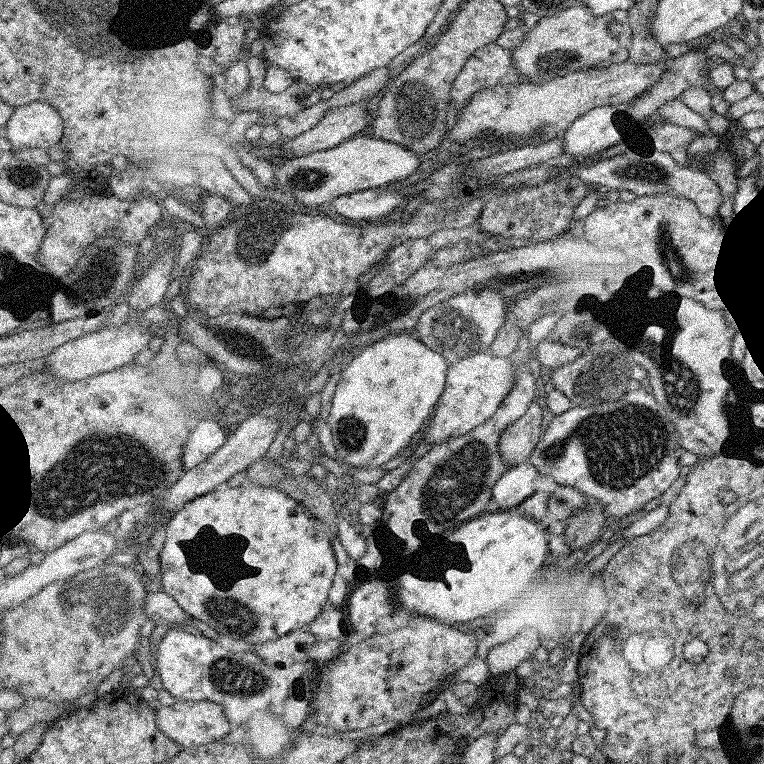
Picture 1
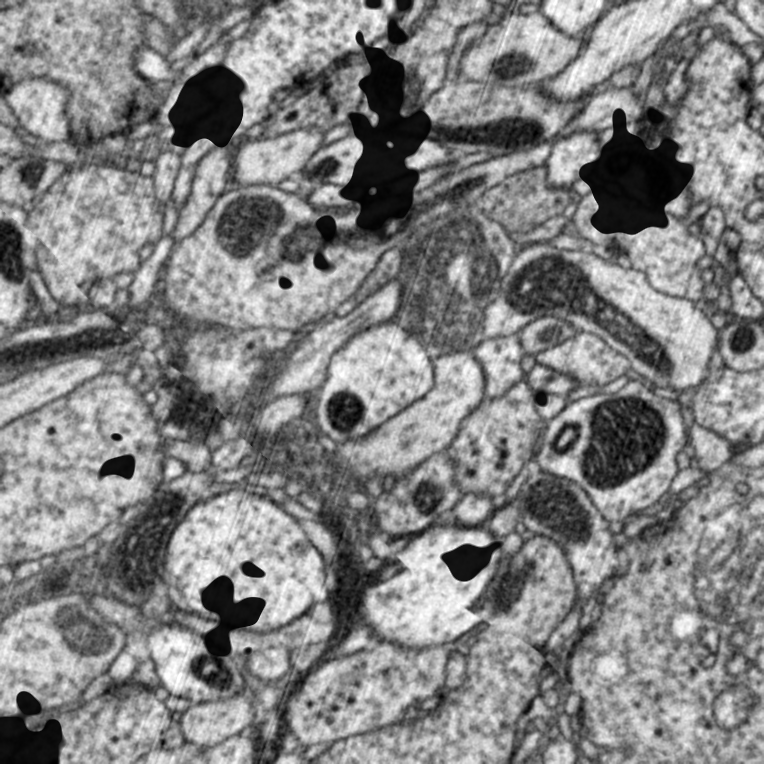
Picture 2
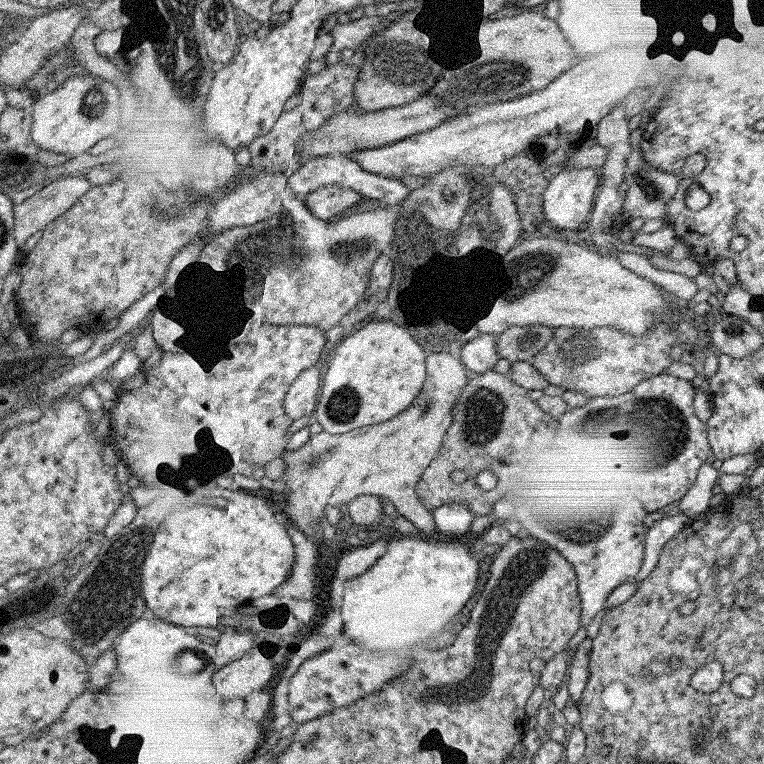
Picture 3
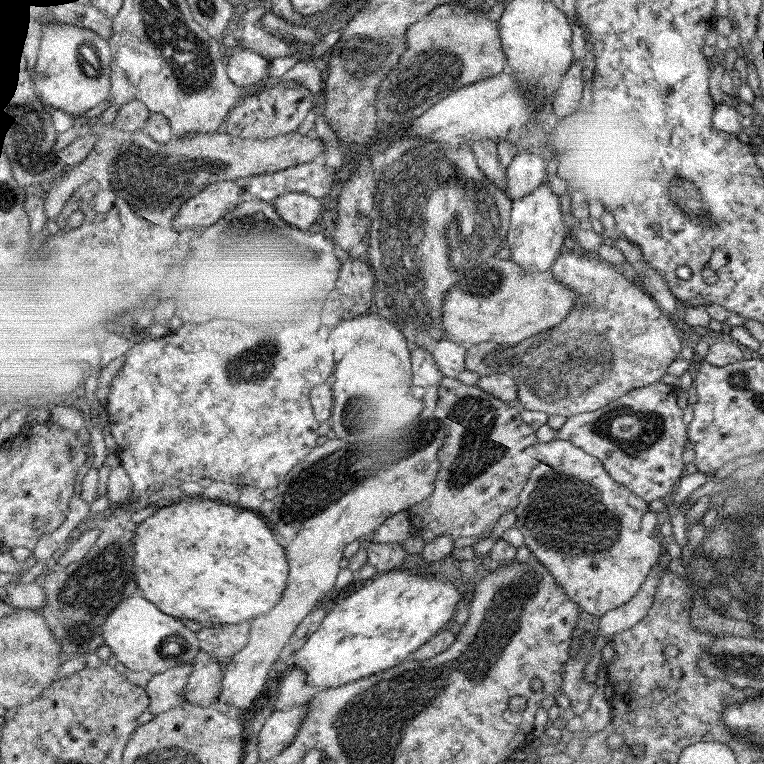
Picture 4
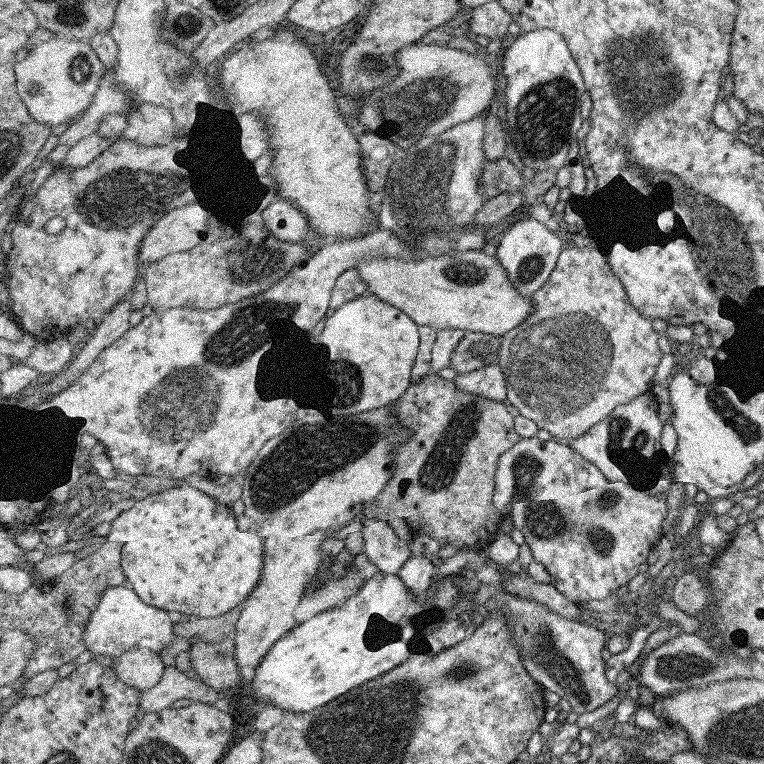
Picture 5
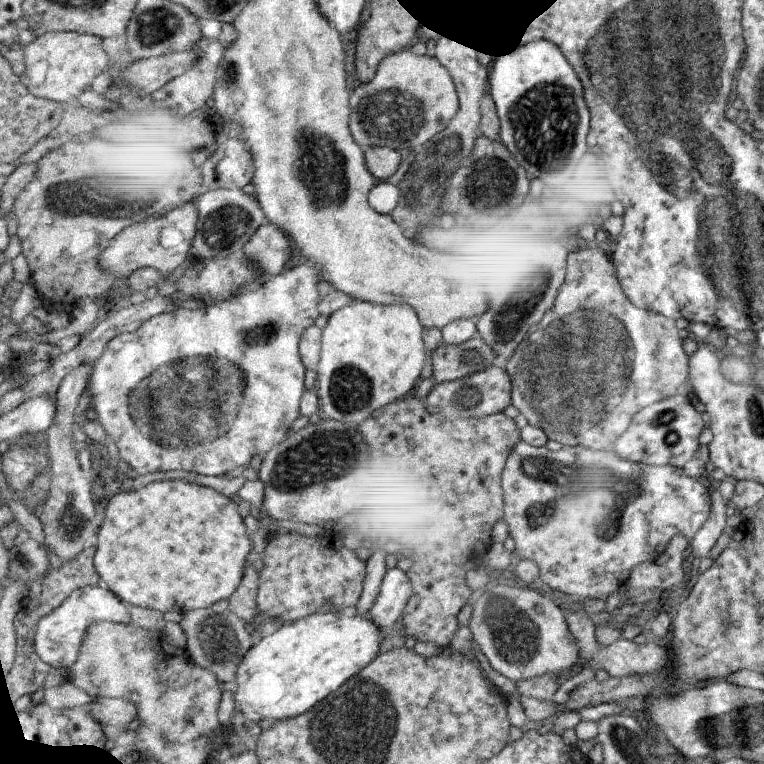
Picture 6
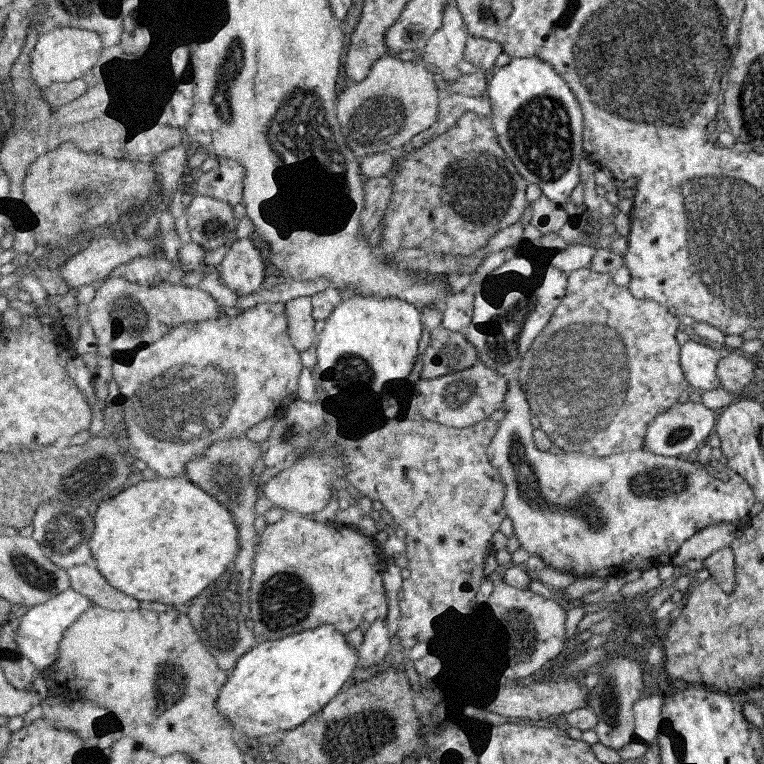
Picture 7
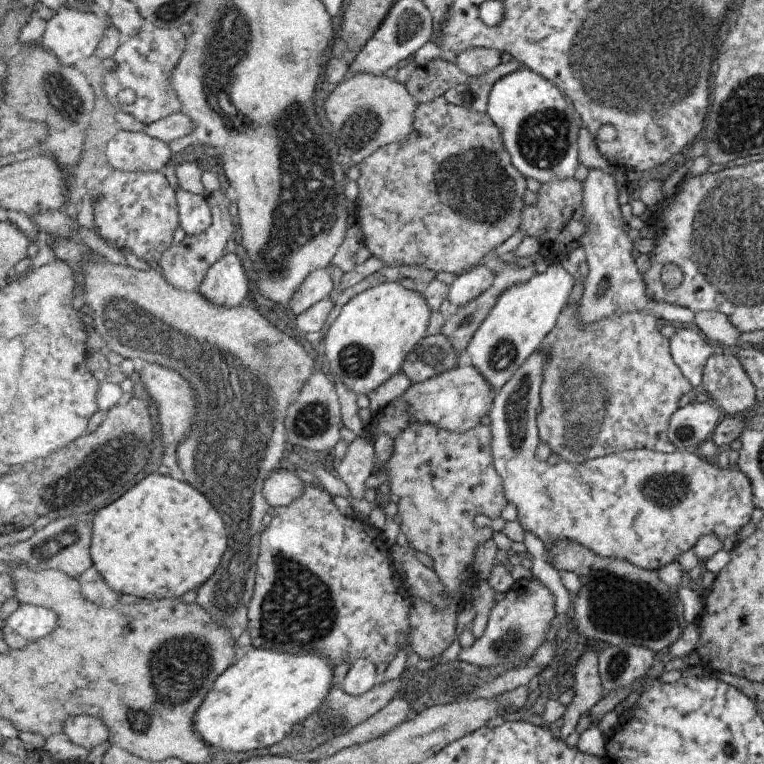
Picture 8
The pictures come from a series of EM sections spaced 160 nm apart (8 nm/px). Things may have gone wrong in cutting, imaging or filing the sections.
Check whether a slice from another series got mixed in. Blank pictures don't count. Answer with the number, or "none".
none

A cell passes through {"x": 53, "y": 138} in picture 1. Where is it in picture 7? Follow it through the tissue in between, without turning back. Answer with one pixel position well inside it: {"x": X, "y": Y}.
{"x": 63, "y": 55}

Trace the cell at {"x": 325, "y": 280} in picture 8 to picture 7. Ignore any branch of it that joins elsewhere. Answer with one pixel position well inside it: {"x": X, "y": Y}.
{"x": 301, "y": 311}

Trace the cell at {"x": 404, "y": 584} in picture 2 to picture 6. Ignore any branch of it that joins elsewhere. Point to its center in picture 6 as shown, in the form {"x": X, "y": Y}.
{"x": 284, "y": 676}

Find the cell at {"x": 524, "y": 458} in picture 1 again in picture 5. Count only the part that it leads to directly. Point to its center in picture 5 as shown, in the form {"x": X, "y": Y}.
{"x": 447, "y": 476}

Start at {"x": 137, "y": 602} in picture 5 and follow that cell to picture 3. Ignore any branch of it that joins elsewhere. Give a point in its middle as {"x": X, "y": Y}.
{"x": 165, "y": 660}

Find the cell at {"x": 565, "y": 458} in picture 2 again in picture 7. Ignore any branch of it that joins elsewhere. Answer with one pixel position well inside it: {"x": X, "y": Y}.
{"x": 678, "y": 432}

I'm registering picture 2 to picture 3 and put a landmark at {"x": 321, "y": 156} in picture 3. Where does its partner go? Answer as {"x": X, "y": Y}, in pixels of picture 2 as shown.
{"x": 315, "y": 162}

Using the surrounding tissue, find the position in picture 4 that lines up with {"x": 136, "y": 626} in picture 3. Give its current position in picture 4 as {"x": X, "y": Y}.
{"x": 145, "y": 609}

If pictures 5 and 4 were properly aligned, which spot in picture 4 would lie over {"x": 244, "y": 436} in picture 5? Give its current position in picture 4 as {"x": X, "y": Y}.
{"x": 267, "y": 453}

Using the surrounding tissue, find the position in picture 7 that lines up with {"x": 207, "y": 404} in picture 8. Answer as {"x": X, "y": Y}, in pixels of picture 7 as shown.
{"x": 207, "y": 404}

